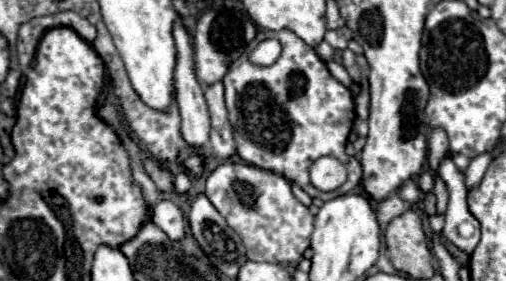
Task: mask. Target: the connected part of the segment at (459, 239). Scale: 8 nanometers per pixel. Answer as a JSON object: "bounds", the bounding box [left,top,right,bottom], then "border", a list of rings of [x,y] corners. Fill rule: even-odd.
{"bounds":[437,156,481,254],"border":[[[447,156],[443,158],[437,176],[445,182],[449,190],[449,204],[445,212],[445,236],[463,252],[471,254],[481,238],[481,226],[479,220],[469,212],[467,206],[467,188],[463,184],[465,176],[457,170],[453,160]]]}

